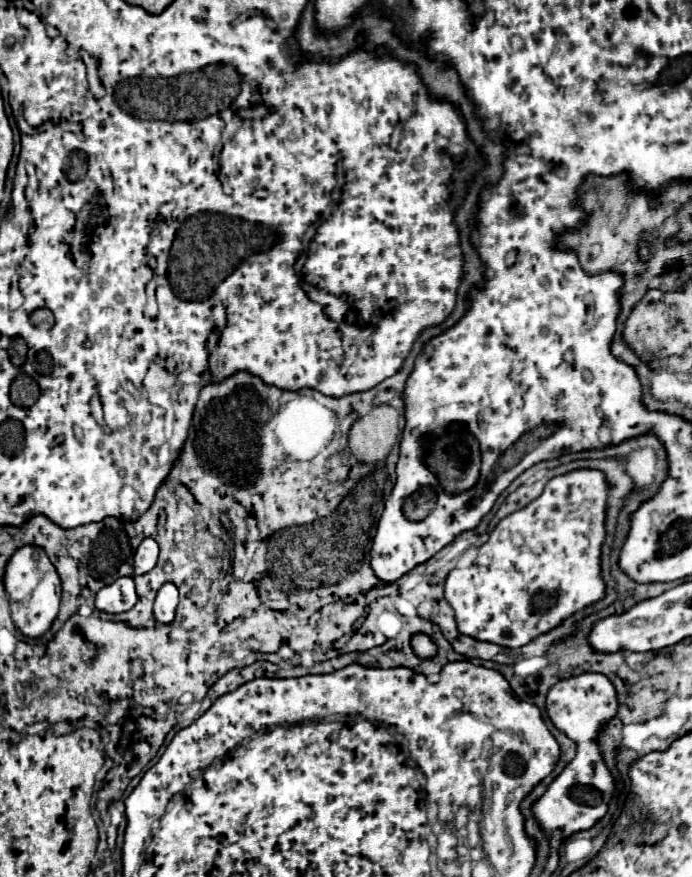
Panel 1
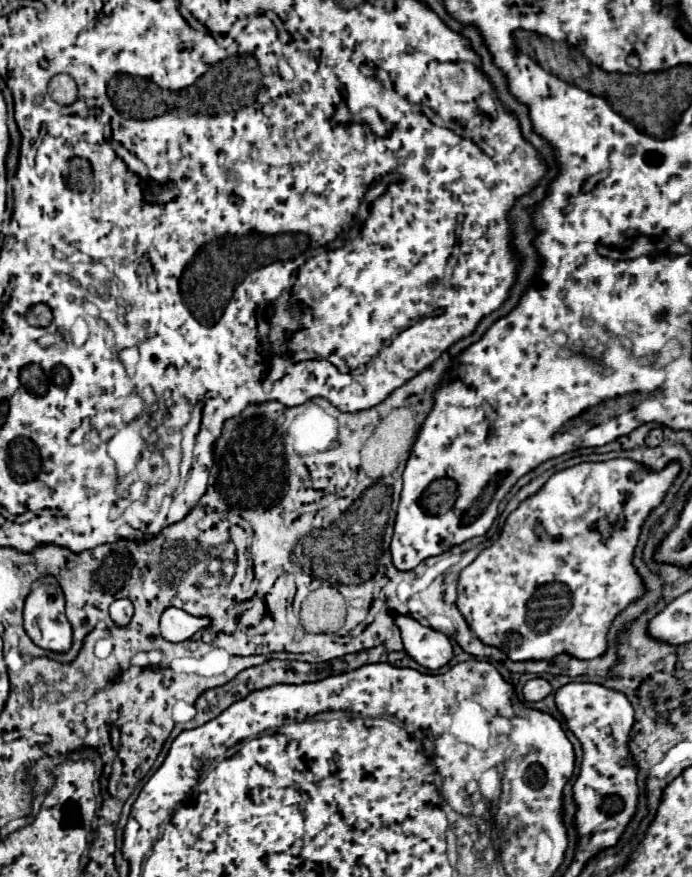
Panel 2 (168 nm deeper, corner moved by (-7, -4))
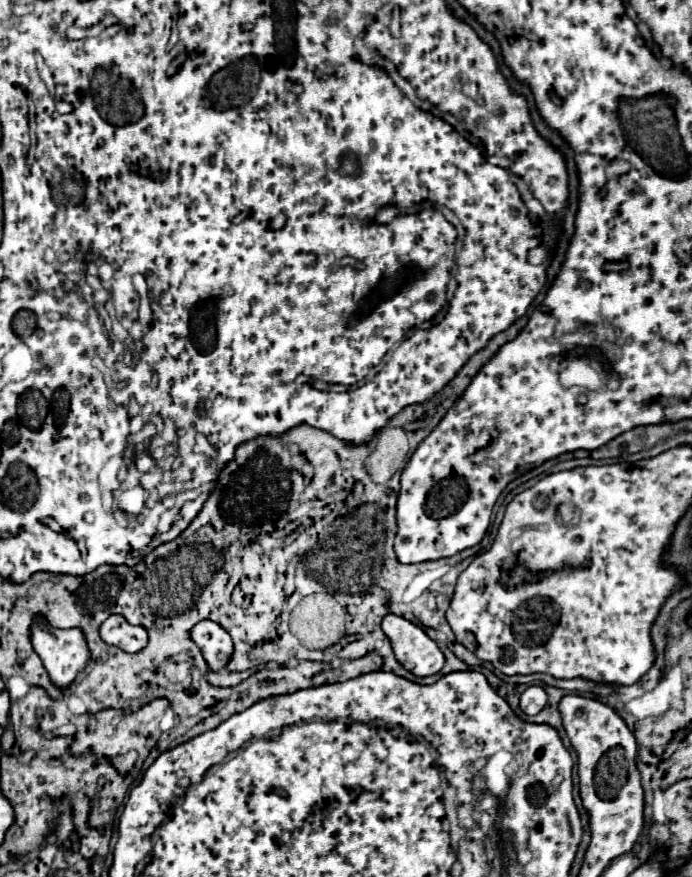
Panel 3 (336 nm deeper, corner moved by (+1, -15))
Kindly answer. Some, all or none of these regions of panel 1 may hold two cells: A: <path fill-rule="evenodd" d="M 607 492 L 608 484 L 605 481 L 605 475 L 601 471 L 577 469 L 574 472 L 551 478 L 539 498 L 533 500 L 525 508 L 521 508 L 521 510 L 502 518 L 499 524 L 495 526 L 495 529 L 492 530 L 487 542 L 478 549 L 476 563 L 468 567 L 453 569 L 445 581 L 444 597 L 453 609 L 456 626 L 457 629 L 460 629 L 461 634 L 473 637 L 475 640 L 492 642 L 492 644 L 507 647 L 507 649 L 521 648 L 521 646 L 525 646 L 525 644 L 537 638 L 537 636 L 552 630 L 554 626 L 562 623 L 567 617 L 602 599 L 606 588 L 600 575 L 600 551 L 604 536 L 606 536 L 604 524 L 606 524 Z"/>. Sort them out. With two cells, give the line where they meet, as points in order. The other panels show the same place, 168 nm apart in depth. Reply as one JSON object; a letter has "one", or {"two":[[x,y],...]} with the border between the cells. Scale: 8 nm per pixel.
{"A":"one"}

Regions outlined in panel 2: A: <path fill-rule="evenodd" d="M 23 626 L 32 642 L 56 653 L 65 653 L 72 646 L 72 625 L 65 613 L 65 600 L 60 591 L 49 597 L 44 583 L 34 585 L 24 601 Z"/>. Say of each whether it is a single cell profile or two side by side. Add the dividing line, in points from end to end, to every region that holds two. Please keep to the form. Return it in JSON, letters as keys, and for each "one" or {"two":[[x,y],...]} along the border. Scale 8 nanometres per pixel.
{"A":"one"}

